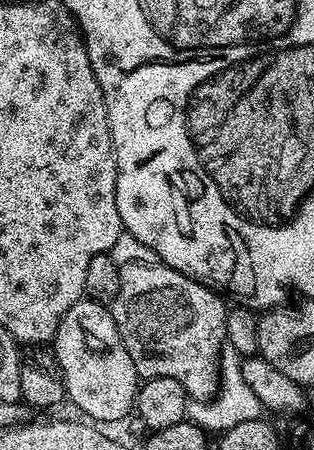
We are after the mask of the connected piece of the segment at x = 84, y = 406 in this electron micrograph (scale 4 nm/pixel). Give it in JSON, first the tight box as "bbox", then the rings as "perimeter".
{"bbox":[52,297,140,424],"perimeter":[[[89,297],[79,299],[60,321],[52,340],[53,347],[52,355],[62,375],[65,398],[74,402],[87,415],[83,415],[87,420],[97,421],[99,424],[114,423],[117,419],[124,418],[129,411],[131,414],[135,410],[140,380],[132,365],[132,357],[128,357],[128,349],[124,349],[124,341],[116,329],[116,321],[110,316],[109,306],[95,303]]]}

